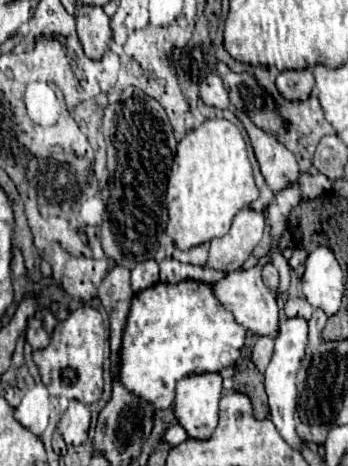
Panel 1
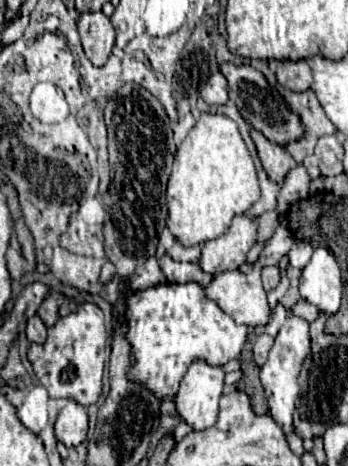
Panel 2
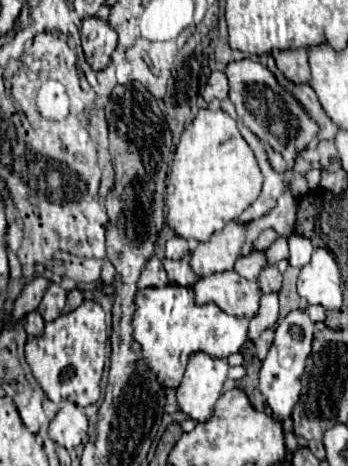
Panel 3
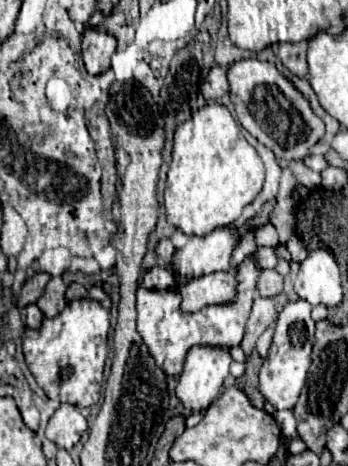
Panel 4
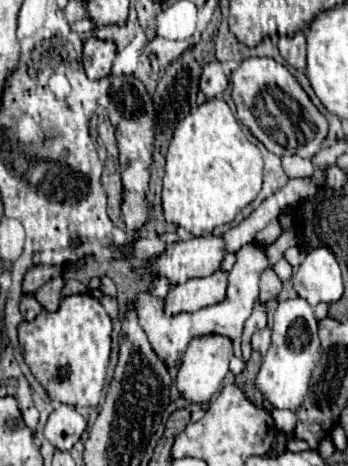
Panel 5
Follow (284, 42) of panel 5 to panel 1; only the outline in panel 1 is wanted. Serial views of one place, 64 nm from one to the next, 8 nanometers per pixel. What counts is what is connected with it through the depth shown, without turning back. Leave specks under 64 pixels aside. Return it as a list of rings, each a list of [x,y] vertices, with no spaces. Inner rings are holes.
[[[310,70],[304,72],[280,72],[276,78],[276,88],[282,98],[290,102],[304,102],[310,98],[312,88],[314,88],[314,76]]]

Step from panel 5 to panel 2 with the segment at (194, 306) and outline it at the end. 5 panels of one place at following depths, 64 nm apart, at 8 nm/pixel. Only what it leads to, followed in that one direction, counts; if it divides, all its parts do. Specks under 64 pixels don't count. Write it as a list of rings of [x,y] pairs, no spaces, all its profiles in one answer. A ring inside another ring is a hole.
[[[254,266],[250,274],[244,274],[244,272],[240,272],[240,270],[216,274],[214,280],[204,288],[204,290],[206,290],[206,296],[208,296],[210,300],[218,302],[218,306],[220,306],[226,314],[230,314],[238,324],[246,324],[246,326],[252,326],[252,328],[266,326],[266,324],[270,324],[270,320],[274,318],[274,310],[272,310],[272,306],[268,304],[266,290],[264,290],[262,284],[260,284],[260,270],[262,270],[262,268]]]

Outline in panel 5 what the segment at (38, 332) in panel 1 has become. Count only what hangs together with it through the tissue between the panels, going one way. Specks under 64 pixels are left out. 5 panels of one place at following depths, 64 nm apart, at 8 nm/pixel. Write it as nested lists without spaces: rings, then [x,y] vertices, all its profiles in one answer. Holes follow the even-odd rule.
[[[22,296],[20,300],[20,312],[22,312],[22,318],[28,322],[28,320],[34,320],[40,312],[42,312],[42,306],[38,304],[38,300],[34,296]]]

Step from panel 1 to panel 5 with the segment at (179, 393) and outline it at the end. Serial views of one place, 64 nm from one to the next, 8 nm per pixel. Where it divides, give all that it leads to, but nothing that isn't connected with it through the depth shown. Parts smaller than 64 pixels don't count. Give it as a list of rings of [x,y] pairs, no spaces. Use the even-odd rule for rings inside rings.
[[[200,336],[188,344],[188,350],[182,358],[182,366],[176,376],[178,392],[192,404],[206,404],[222,386],[224,376],[228,374],[228,362],[232,358],[232,342],[222,336]]]

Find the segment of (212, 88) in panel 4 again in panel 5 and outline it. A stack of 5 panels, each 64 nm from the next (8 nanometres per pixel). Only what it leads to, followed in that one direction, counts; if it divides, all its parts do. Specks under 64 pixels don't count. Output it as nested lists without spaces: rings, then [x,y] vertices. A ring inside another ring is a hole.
[[[210,62],[202,72],[200,90],[204,92],[204,96],[208,100],[214,100],[214,98],[222,96],[226,86],[228,86],[228,76],[226,76],[222,64],[220,62]]]

